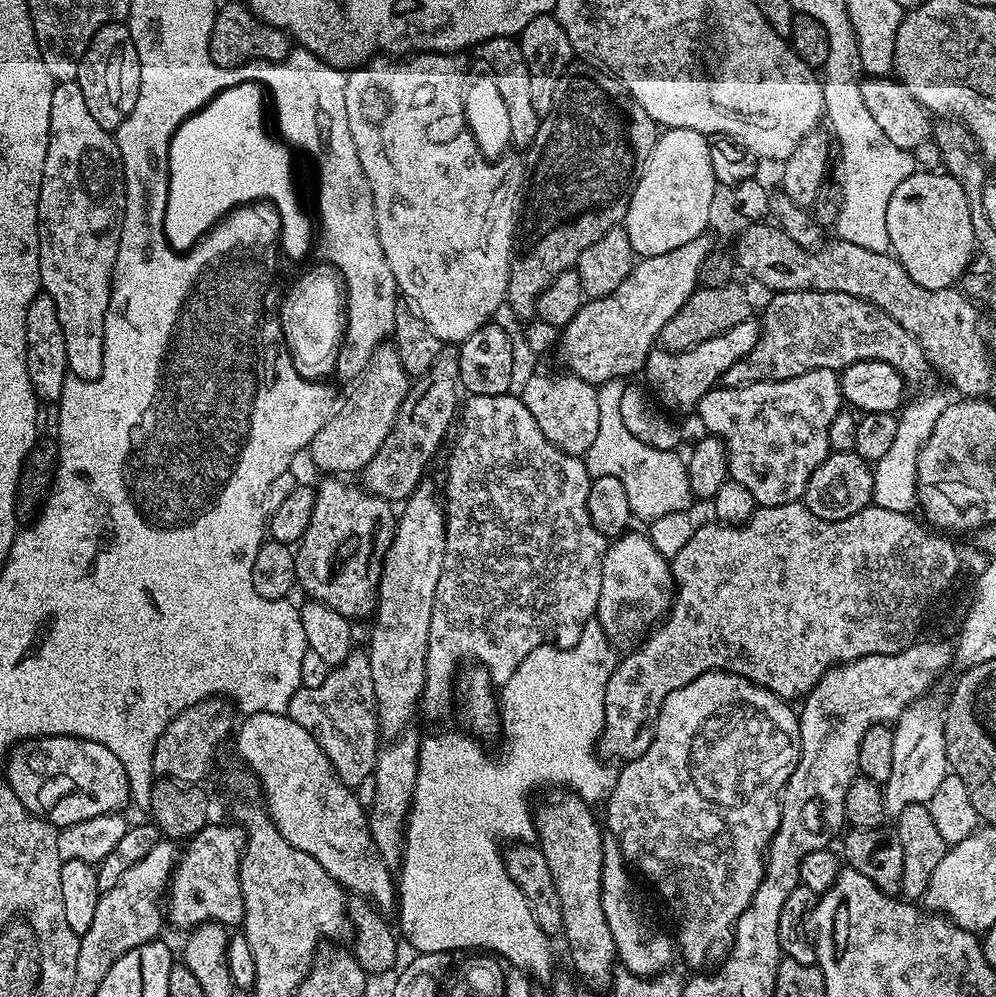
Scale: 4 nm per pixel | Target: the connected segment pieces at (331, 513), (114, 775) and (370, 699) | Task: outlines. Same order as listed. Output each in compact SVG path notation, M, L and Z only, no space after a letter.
M324 478L321 484L315 485L316 501L314 502L314 514L310 514L310 526L306 526L306 534L301 538L296 553L296 582L302 589L304 587L305 597L317 600L319 604L330 606L330 610L338 610L338 614L349 618L355 616L373 615L374 609L378 603L378 589L380 586L380 576L384 570L384 557L388 555L388 548L392 545L392 539L396 533L397 513L389 501L383 500L372 492L364 491L363 487L347 484L344 478Z
M42 736L30 740L22 740L8 753L7 787L18 794L18 802L26 806L26 810L34 816L43 816L57 829L70 826L74 822L86 822L86 818L98 818L102 814L120 812L132 792L132 784L128 781L129 769L118 762L118 754L108 744L99 744L83 740L77 736Z
M353 650L344 664L329 671L322 686L300 687L294 698L290 698L286 715L320 743L332 769L349 788L359 789L359 784L375 773L376 756L382 747L382 737L376 717L374 678L370 678L367 651Z

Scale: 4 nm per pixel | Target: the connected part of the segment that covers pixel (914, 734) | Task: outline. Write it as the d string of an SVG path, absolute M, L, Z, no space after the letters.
M919 700L909 705L907 710L900 715L894 724L894 762L890 769L890 778L883 784L884 789L884 815L894 818L906 806L911 804L927 804L930 798L934 798L934 790L942 783L942 778L950 775L948 755L946 754L946 738L943 713L936 708L930 700Z

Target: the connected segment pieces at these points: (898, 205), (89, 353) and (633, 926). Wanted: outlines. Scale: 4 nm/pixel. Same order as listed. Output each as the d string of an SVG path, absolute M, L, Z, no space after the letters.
M917 170L908 175L891 194L886 208L886 229L893 255L910 278L927 289L953 287L966 270L964 255L969 252L970 246L972 247L973 222L970 221L968 200L962 185L945 171L937 171L930 173Z
M74 79L70 82L56 84L50 98L50 134L48 149L44 159L44 173L40 183L40 193L36 203L36 223L40 225L40 287L50 298L54 298L54 310L58 310L58 322L62 322L62 334L66 338L66 358L68 370L73 376L83 380L96 380L102 374L104 365L104 327L106 326L106 310L112 297L112 277L116 271L118 246L124 222L124 207L126 206L126 186L124 185L124 163L117 137L107 132L90 114L86 106L86 98L82 98L82 86Z
M608 838L604 842L602 854L602 910L606 913L606 926L610 926L610 934L614 934L614 946L619 963L635 976L645 978L671 969L672 952L674 956L674 940L664 932L655 932L644 921L640 908L636 905L636 892L632 889L629 869L624 863L618 842Z

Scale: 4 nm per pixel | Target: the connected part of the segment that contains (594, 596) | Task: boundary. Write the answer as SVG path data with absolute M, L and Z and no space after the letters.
M505 394L505 395L503 395L503 396L468 396L468 397L467 397L467 399L465 399L465 400L464 400L464 401L463 401L463 404L462 404L462 419L461 419L461 420L460 420L460 421L459 421L459 424L460 424L460 433L458 433L458 434L457 434L457 436L456 436L456 441L454 441L454 442L453 442L453 444L452 444L452 453L450 453L450 454L449 454L449 456L448 456L448 473L446 473L446 474L445 474L445 476L444 476L444 488L443 488L443 484L442 484L442 503L443 503L443 505L444 505L444 515L445 515L445 518L444 518L444 521L445 521L445 522L446 522L446 538L447 538L447 539L448 539L448 545L447 545L447 546L446 546L446 558L445 558L445 559L444 559L444 565L443 565L443 566L442 566L442 574L441 574L441 575L440 575L440 577L439 577L439 578L438 578L438 590L437 590L437 591L436 591L436 593L435 593L435 594L434 594L434 602L433 602L433 603L432 603L432 617L431 617L431 618L430 618L430 630L429 630L429 631L428 631L428 657L427 657L427 658L426 658L426 674L425 674L425 675L424 675L424 693L423 693L423 694L422 694L422 695L420 695L420 707L419 707L419 711L420 711L420 712L421 712L421 713L422 713L422 716L425 716L425 718L426 718L426 719L428 719L428 720L440 720L440 719L442 719L442 718L443 718L443 716L444 716L444 715L446 715L446 714L447 714L447 712L448 712L448 711L450 711L450 710L451 710L451 708L452 708L452 700L453 700L453 708L454 708L454 685L455 685L455 684L456 684L456 683L457 683L457 680L458 680L458 671L457 671L457 672L456 672L456 667L458 667L458 666L459 666L459 664L460 664L460 663L462 663L462 662L463 662L463 660L472 660L472 661L468 661L468 662L475 662L475 663L476 663L476 664L477 664L477 665L479 665L479 667L482 667L482 668L484 668L484 669L486 669L486 670L487 670L487 671L488 671L488 673L489 673L489 674L490 674L490 678L491 678L491 679L492 679L492 683L493 683L493 685L496 685L496 686L504 686L504 685L507 685L507 682L508 682L508 679L509 679L509 678L510 678L510 674L514 674L514 670L518 670L518 666L519 666L519 665L520 665L520 663L522 663L522 661L523 661L523 660L524 660L524 659L525 659L525 658L526 658L526 654L530 654L530 650L538 650L538 646L542 646L542 645L543 645L543 644L551 644L551 645L552 645L552 647L554 647L554 648L573 648L573 647L574 647L574 645L575 645L575 644L576 644L576 643L577 643L577 642L578 642L578 638L582 638L582 630L583 630L583 629L584 629L584 627L586 627L586 626L587 626L587 625L588 625L588 624L589 624L589 622L590 622L590 621L592 621L592 619L594 619L594 617L595 617L595 615L596 615L596 607L597 607L597 606L598 606L598 594L602 594L602 562L603 562L603 561L604 561L604 555L605 555L605 554L606 554L606 550L607 550L607 549L608 549L608 545L609 545L609 541L608 541L608 540L607 540L607 539L606 539L606 537L604 537L604 535L602 535L602 534L601 534L601 532L599 532L599 531L598 531L598 530L594 530L594 522L590 522L590 510L589 510L589 509L588 509L588 499L589 499L589 498L590 498L590 486L591 486L591 485L592 485L592 481L593 481L593 477L591 477L591 476L589 476L589 475L588 475L588 467L586 467L586 465L584 465L584 462L583 462L583 459L581 459L581 457L579 457L579 456L571 456L571 455L570 455L570 454L566 454L566 453L565 453L565 452L563 452L563 451L562 451L562 450L558 450L558 446L554 446L554 445L553 445L553 444L552 444L552 443L550 443L550 441L549 441L549 440L548 440L548 439L547 439L547 438L546 438L546 434L542 434L542 430L538 430L538 422L534 422L534 414L530 414L530 410L526 410L526 406L525 406L525 405L524 405L524 402L523 402L523 400L521 400L521 399L520 399L520 397L519 397L519 395L516 395L516 394Z

